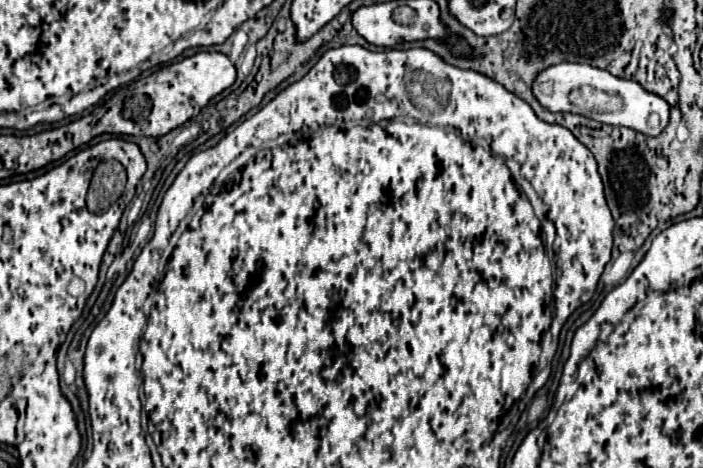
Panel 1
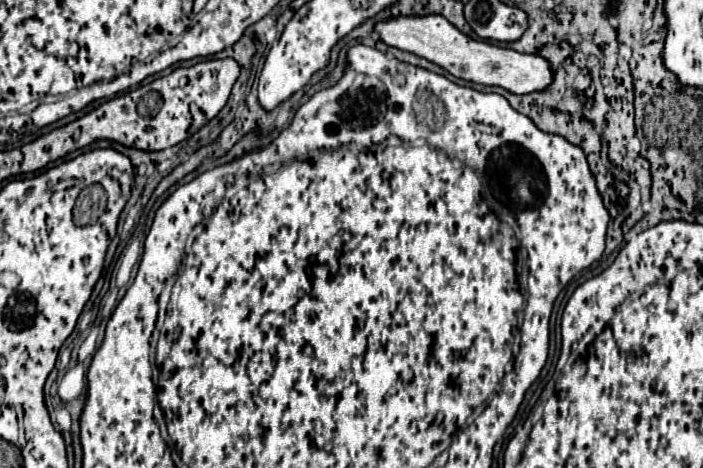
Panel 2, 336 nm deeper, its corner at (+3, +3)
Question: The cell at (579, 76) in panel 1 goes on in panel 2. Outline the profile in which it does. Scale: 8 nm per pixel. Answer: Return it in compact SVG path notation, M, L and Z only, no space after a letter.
M438 15L396 17L394 21L378 23L376 33L382 37L382 41L386 45L416 53L418 57L424 57L424 59L444 67L454 77L474 81L474 83L484 83L484 85L500 85L518 95L546 89L546 85L550 85L550 77L554 75L548 61L542 59L540 55L516 53L516 51L500 47L500 45L474 41L474 39L466 37L464 33L458 33L458 29L454 29L454 25L450 25L444 17L438 17Z

